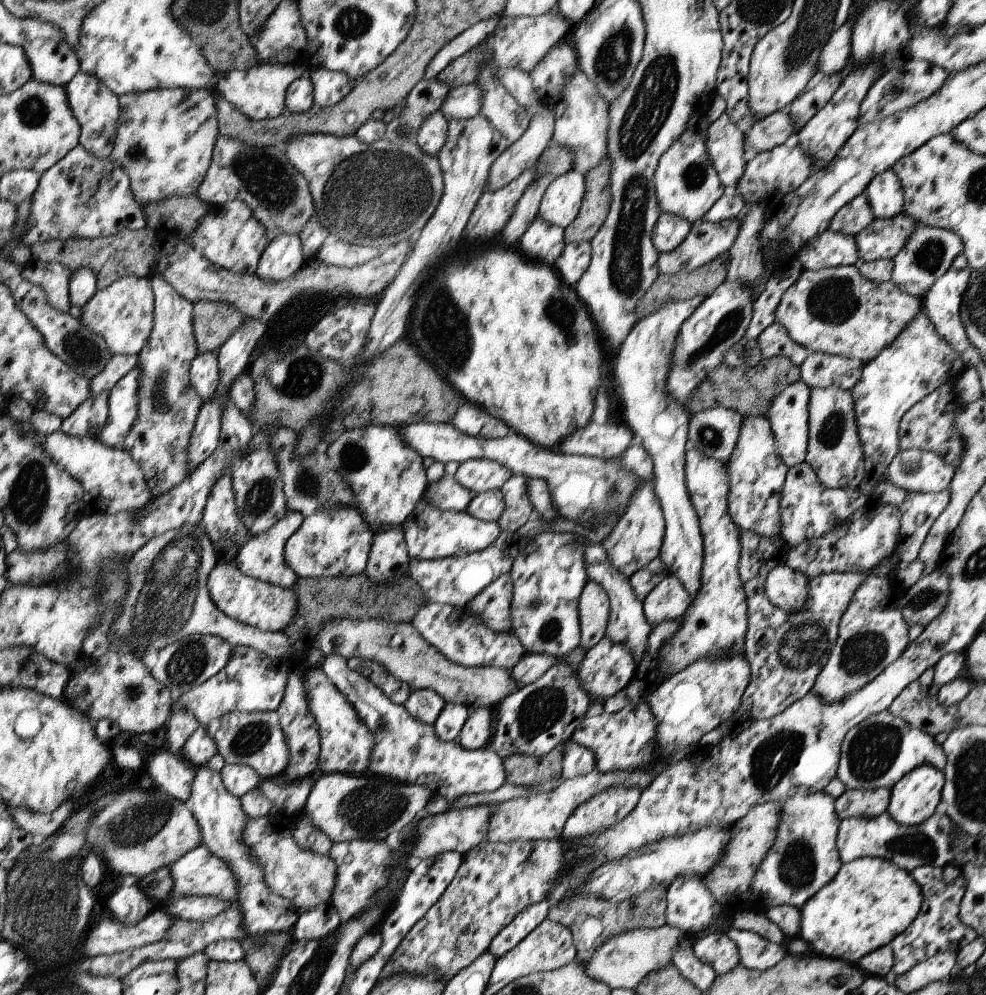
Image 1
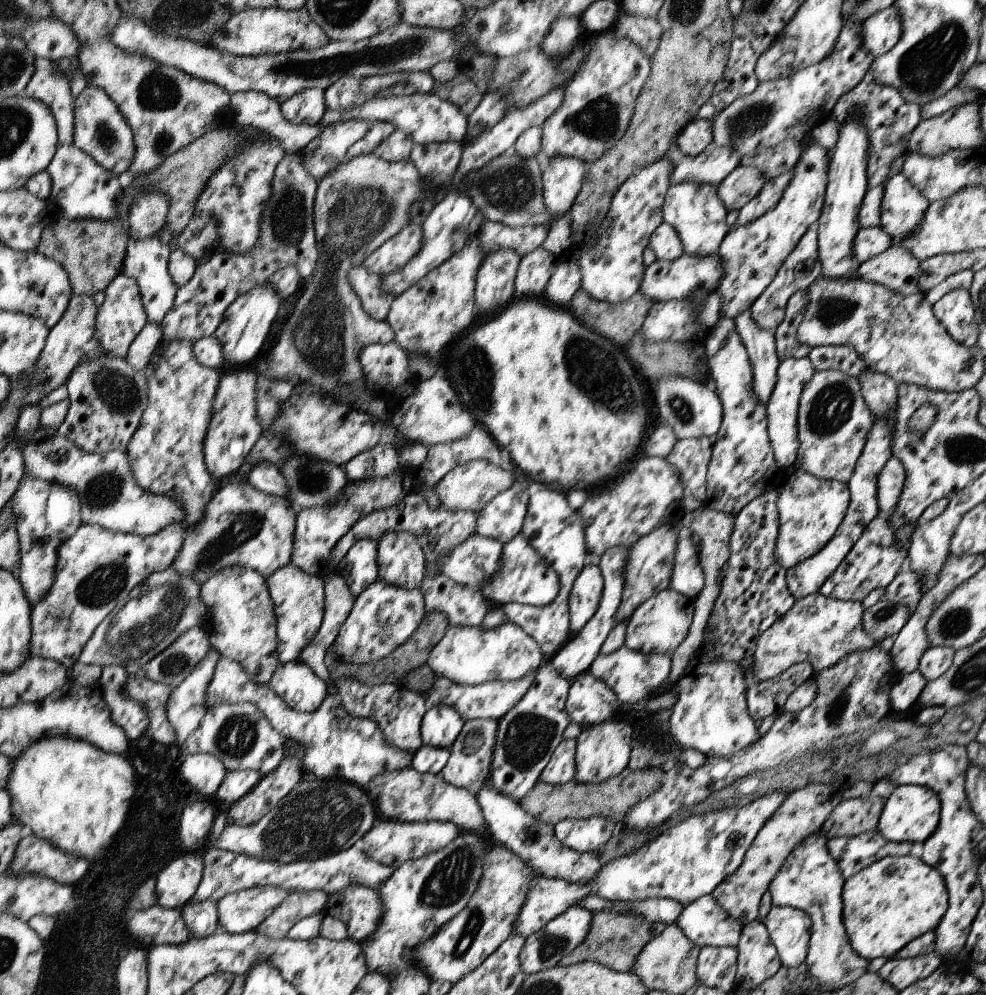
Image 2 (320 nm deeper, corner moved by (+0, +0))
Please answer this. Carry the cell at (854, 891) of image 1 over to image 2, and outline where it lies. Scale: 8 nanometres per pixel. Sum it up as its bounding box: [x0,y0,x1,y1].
[843,855,949,962]

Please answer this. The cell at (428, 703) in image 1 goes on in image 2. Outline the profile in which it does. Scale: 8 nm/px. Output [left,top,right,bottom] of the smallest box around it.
[421,705,464,752]

